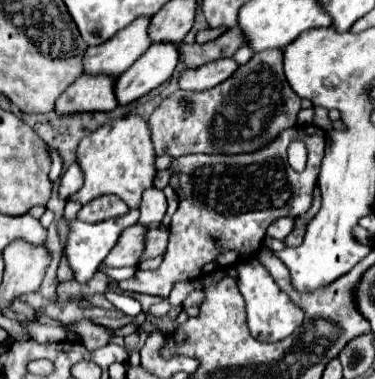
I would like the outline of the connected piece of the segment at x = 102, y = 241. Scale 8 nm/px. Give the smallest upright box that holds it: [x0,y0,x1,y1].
[64,202,138,282]

